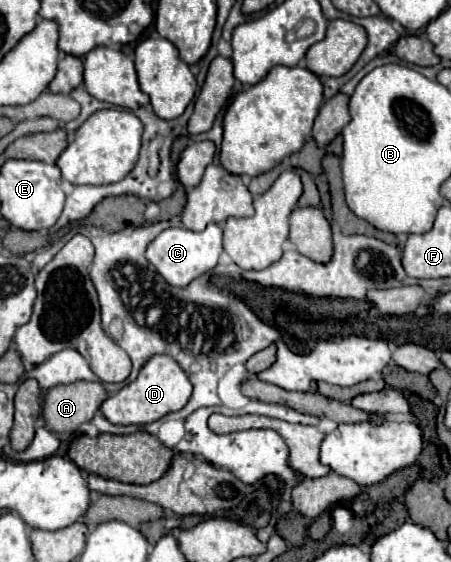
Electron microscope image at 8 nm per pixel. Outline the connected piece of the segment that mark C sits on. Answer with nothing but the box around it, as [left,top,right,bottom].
[146,223,222,287]

